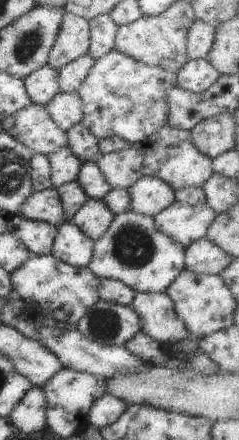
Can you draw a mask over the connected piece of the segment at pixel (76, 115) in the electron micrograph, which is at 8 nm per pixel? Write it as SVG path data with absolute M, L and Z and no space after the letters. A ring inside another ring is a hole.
M77 92L56 94L45 109L50 118L65 132L80 123L83 117L83 102Z

